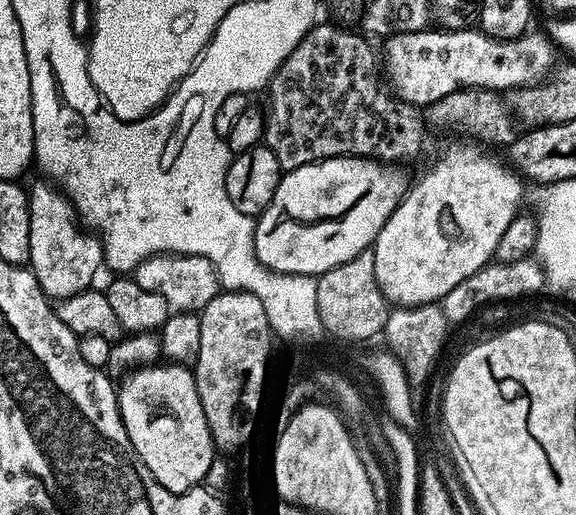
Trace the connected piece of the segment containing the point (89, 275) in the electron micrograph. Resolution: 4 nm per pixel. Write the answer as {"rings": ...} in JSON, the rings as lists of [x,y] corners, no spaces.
{"rings":[[[36,183],[30,187],[28,197],[30,257],[28,263],[33,277],[49,300],[63,301],[80,291],[88,290],[96,283],[94,282],[96,274],[99,273],[100,267],[102,271],[104,263],[104,248],[101,240],[82,226],[75,207],[68,202],[67,198],[55,186],[44,183]]]}

